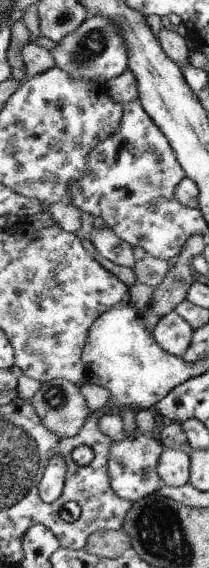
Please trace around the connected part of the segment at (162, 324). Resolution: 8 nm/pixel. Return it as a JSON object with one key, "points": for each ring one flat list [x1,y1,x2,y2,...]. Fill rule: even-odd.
{"points":[[172,310,159,319,152,336,168,353,181,357,188,349,193,333,191,325]]}

